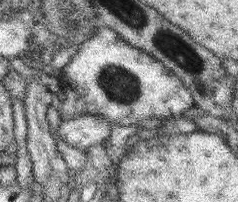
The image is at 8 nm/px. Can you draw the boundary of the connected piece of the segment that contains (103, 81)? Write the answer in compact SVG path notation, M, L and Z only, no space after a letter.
M105 25L95 27L93 34L79 45L79 51L63 68L61 85L65 92L71 94L65 100L57 102L62 120L73 119L78 113L96 113L108 118L113 124L127 127L143 120L155 123L171 116L186 116L195 103L191 92L173 70L151 54L127 44L115 30Z

